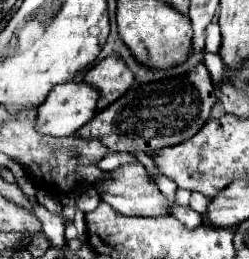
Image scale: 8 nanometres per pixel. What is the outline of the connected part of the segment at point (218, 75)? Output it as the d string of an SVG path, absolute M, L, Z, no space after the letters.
M206 52L204 54L203 62L211 75L213 84L215 86L215 92L218 95L219 94L218 85L221 79L223 78L224 71L224 64L222 62L222 59L220 58L219 54L212 54Z

